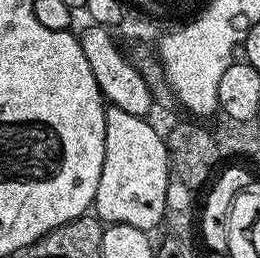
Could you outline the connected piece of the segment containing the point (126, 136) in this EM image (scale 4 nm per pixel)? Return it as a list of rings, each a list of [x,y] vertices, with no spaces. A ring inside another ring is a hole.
[[[109,107],[106,118],[106,146],[102,162],[102,178],[98,178],[98,190],[94,212],[105,225],[125,224],[145,230],[152,230],[156,223],[164,220],[166,210],[166,186],[168,185],[168,145],[147,123],[143,116],[126,114],[126,110]]]

